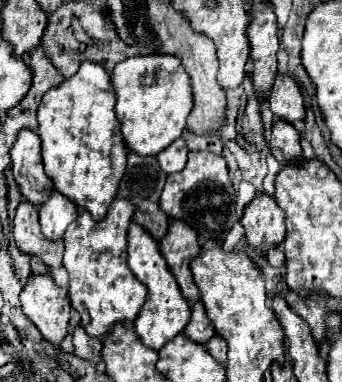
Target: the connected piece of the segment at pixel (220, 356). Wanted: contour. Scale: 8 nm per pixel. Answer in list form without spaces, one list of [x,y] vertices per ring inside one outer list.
[[[216,334],[216,336],[212,336],[212,338],[208,340],[206,348],[208,348],[210,356],[212,356],[216,362],[220,362],[220,364],[226,364],[228,346],[226,346],[226,342],[224,342],[224,338],[222,338],[222,336],[218,336],[218,334]]]

